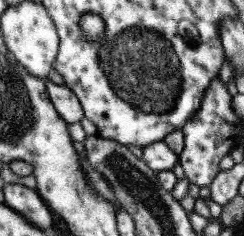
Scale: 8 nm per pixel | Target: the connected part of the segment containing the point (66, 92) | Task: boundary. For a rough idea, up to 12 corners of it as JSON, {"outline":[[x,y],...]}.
{"outline":[[44,85],[56,114],[67,126],[85,117],[69,87]]}

